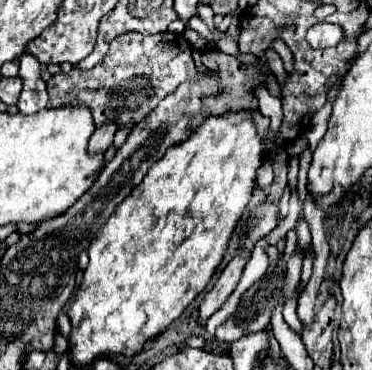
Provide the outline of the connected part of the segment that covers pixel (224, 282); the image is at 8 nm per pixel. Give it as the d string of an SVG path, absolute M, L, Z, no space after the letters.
M237 253L233 261L229 261L229 265L223 269L221 277L217 279L217 283L213 285L213 289L203 297L201 305L199 305L199 317L197 317L197 325L203 327L207 323L207 319L227 301L227 297L231 295L231 291L237 287L243 267L249 261L247 253Z

